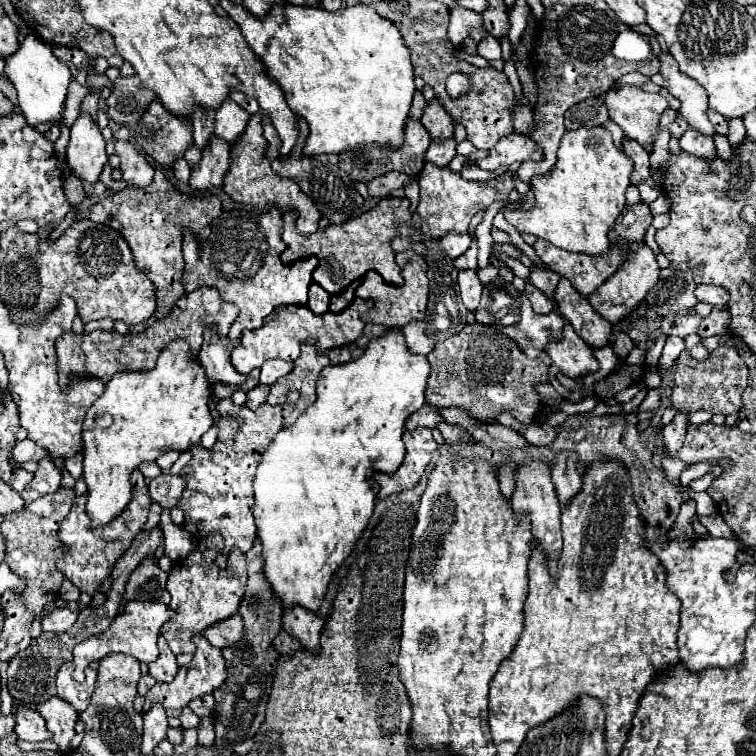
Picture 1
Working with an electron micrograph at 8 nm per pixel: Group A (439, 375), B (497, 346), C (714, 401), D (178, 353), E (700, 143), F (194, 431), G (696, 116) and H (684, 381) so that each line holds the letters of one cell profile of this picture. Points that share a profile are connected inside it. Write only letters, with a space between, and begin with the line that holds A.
A B
C H
D F
E
G

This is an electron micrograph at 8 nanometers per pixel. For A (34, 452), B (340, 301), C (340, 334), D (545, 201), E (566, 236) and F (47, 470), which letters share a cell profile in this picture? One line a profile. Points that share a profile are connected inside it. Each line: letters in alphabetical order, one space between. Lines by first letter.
A
B
C
D E
F

